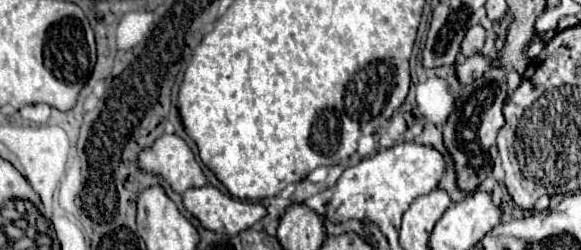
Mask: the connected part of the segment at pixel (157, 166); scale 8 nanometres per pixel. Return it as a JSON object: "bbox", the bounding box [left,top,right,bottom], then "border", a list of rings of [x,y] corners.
{"bbox":[136,135,206,193],"border":[[[162,135],[152,147],[138,153],[136,165],[150,175],[160,175],[176,193],[190,187],[204,187],[206,177],[194,159],[194,153],[178,135]]]}

